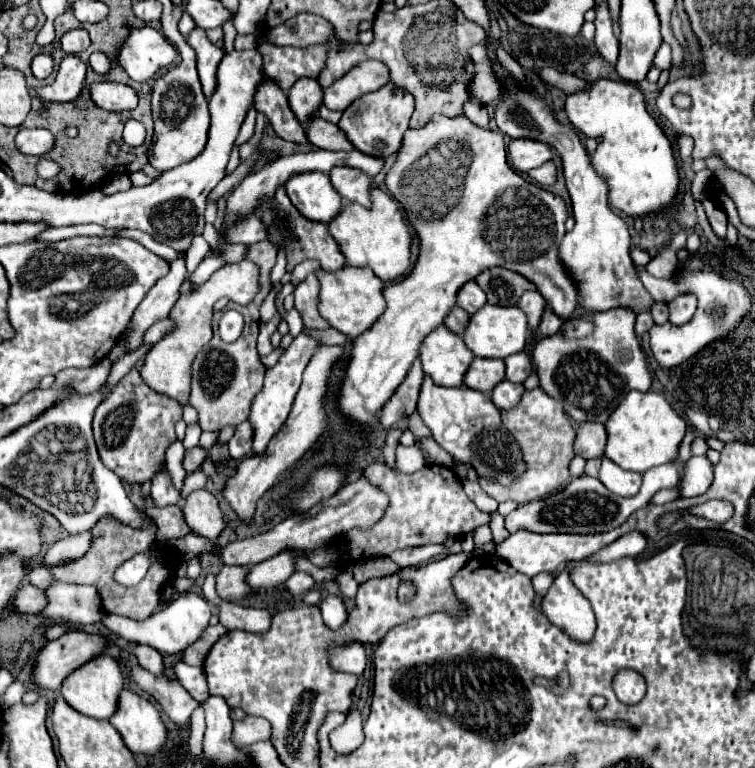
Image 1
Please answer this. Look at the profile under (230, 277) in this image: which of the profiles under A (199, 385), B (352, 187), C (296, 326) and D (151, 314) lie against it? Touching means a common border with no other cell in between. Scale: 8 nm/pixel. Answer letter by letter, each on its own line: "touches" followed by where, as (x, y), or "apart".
A: touches (257, 282)
B: apart
C: apart
D: touches (178, 298)

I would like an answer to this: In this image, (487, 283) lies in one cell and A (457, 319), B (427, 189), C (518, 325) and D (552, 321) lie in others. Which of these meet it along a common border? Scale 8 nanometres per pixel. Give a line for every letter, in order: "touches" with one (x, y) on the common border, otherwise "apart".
A: apart
B: touches (511, 270)
C: touches (501, 305)
D: apart

